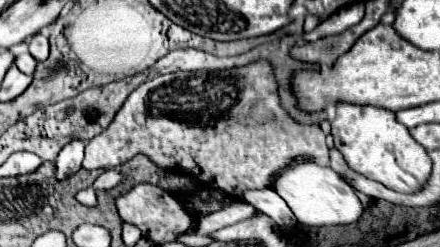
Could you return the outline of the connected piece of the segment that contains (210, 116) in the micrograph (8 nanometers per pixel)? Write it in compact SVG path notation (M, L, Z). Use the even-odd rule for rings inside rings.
M263 60L217 72L171 72L143 82L129 94L111 126L87 142L83 168L114 168L137 154L143 154L149 156L157 168L187 174L203 188L221 190L225 194L243 194L243 190L271 188L271 178L299 156L307 156L320 166L329 166L329 148L325 139L319 126L297 124L281 110L271 64Z

